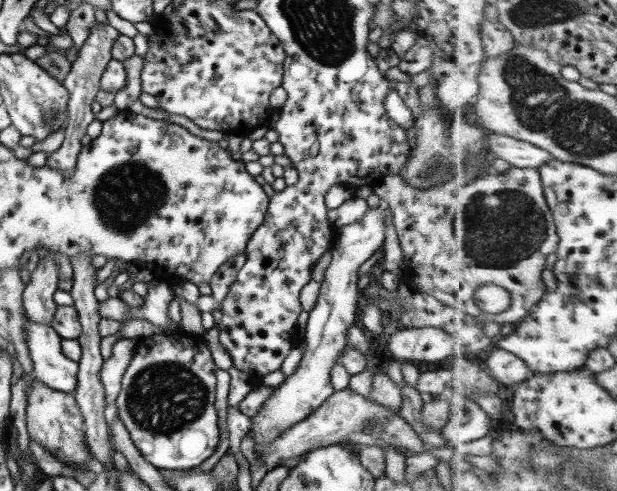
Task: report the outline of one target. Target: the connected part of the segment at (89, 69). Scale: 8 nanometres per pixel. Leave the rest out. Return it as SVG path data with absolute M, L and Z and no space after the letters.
M95 21L95 26L91 28L76 60L72 62L70 72L62 81L62 84L68 89L70 97L68 101L68 124L64 132L64 142L59 149L48 154L46 165L63 172L65 178L70 176L76 168L79 150L83 148L81 138L86 134L89 123L95 119L95 114L91 110L91 103L95 100L95 95L100 89L101 76L107 64L113 59L111 49L119 34L119 31L111 25L99 24Z

